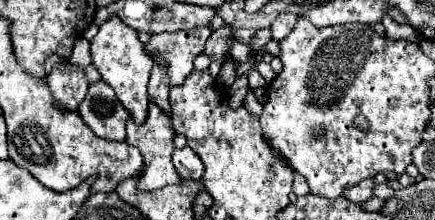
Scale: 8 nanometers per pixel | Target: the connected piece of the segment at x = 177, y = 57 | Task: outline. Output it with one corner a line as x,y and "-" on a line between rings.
197,27
195,31
159,33
151,37
145,49
153,59
159,57
163,63
167,63
171,85
175,85
183,83
183,79
191,73
193,61
203,53
209,35
211,29
207,27

